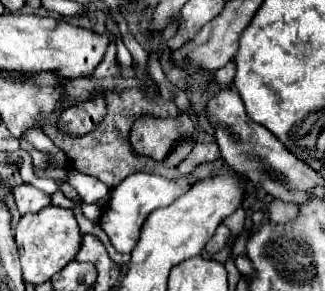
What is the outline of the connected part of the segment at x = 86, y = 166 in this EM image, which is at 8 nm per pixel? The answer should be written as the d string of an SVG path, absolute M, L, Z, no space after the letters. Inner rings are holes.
M76 78L72 82L68 82L68 96L72 96L72 100L80 102L80 100L88 100L92 96L96 96L98 92L106 92L106 100L108 100L108 116L104 118L104 122L100 124L100 128L96 128L96 132L90 132L88 136L64 136L64 132L60 132L56 128L56 120L60 116L60 112L56 112L56 116L52 116L52 120L48 124L44 124L44 134L52 138L52 142L64 150L72 162L72 166L82 172L82 174L88 174L88 176L94 176L98 178L100 182L104 182L106 186L114 188L118 186L128 174L134 174L134 172L146 172L146 174L160 174L164 178L180 178L180 172L176 170L178 164L192 152L194 148L194 140L190 136L186 136L184 140L180 140L176 144L176 148L166 156L166 160L162 162L156 162L152 158L146 158L146 156L140 156L132 150L132 144L130 144L130 130L134 126L134 122L140 118L140 116L154 116L154 118L166 118L166 116L172 116L176 118L178 116L178 108L172 104L172 102L164 102L164 104L148 104L148 100L144 100L144 92L140 92L140 80L136 78L120 78L120 80L92 80L92 78Z

